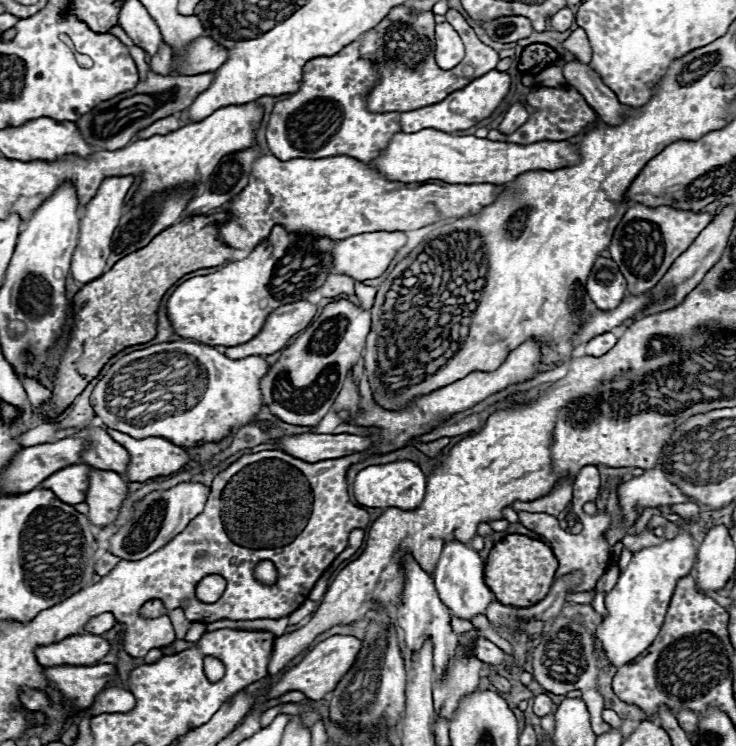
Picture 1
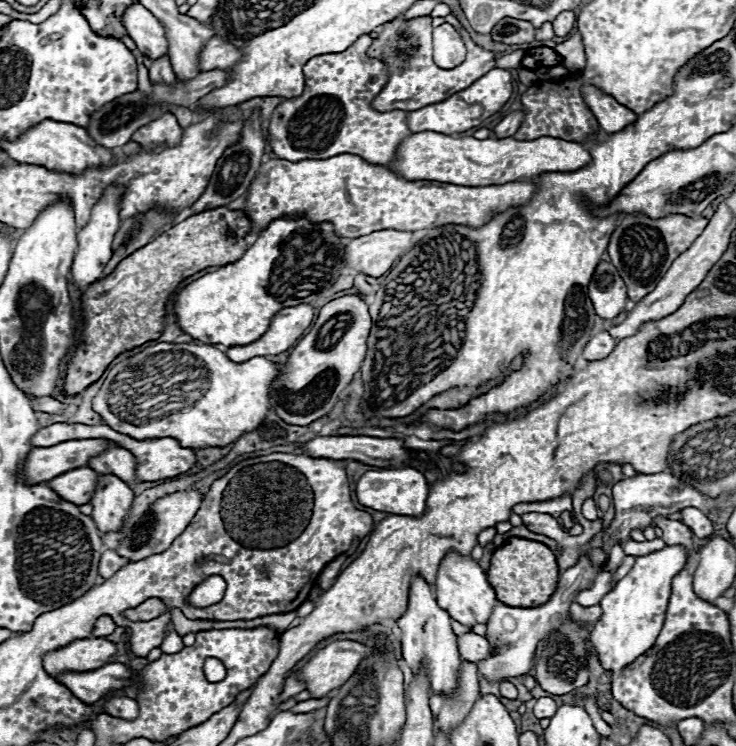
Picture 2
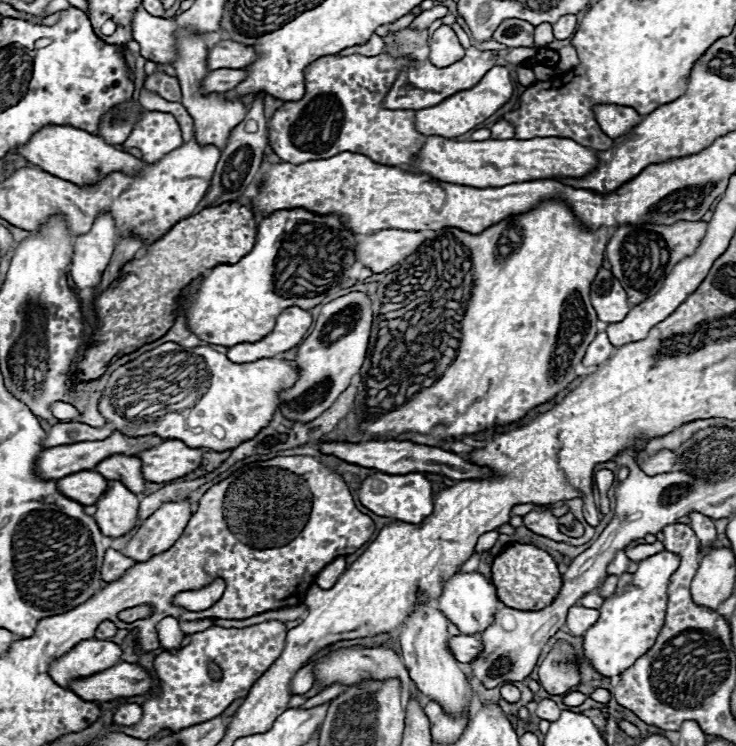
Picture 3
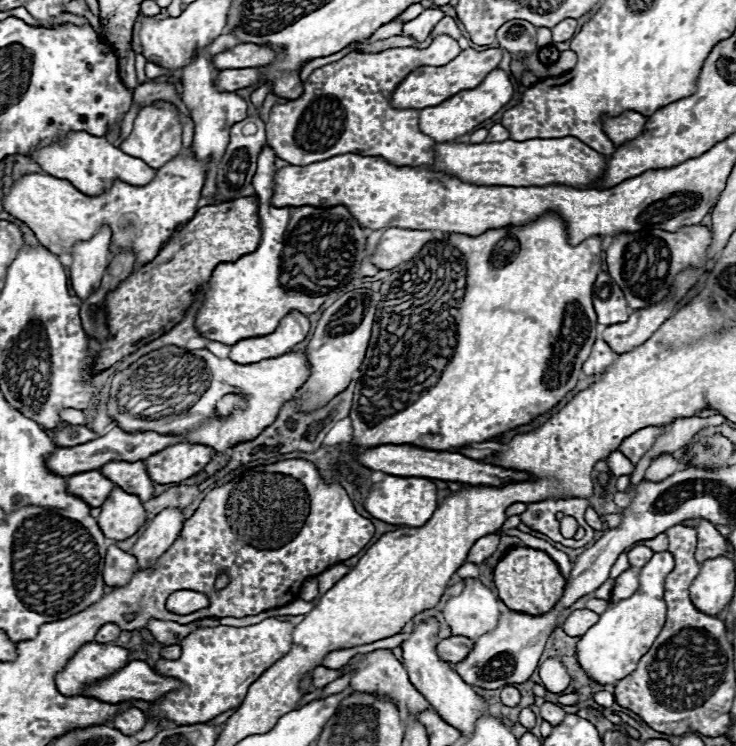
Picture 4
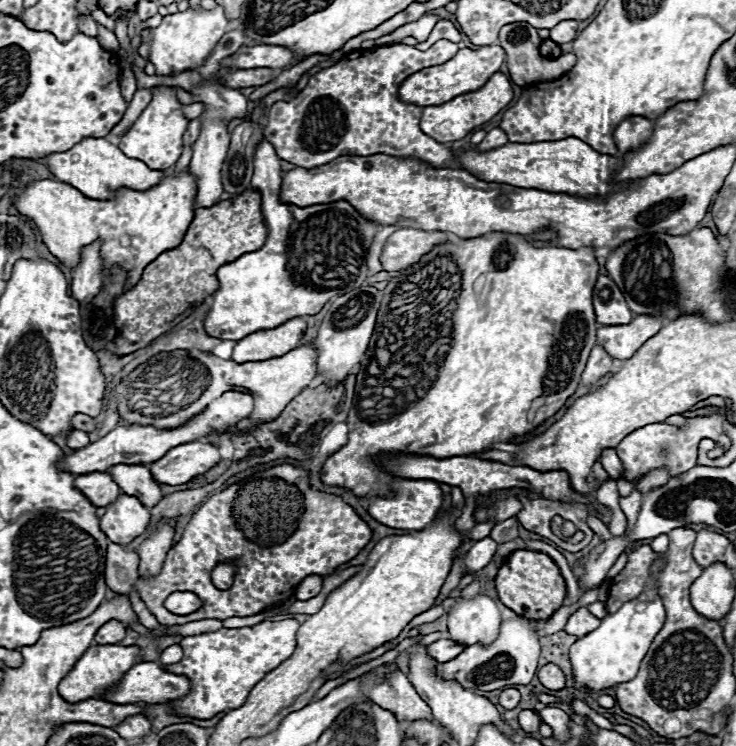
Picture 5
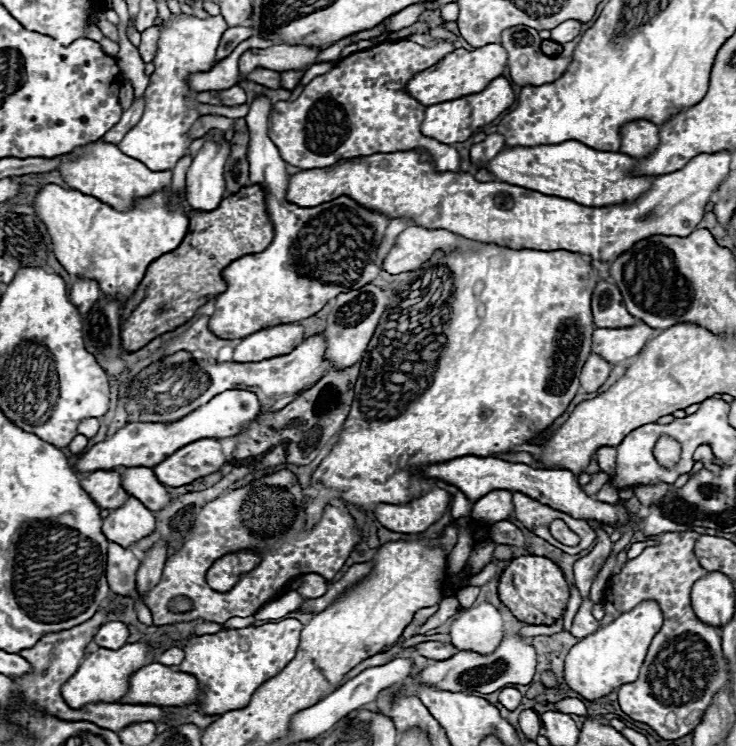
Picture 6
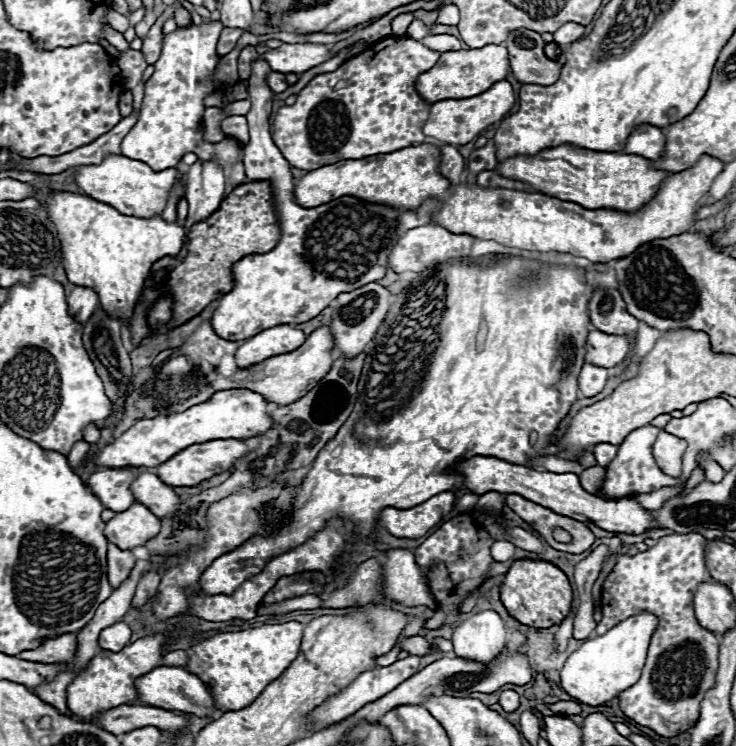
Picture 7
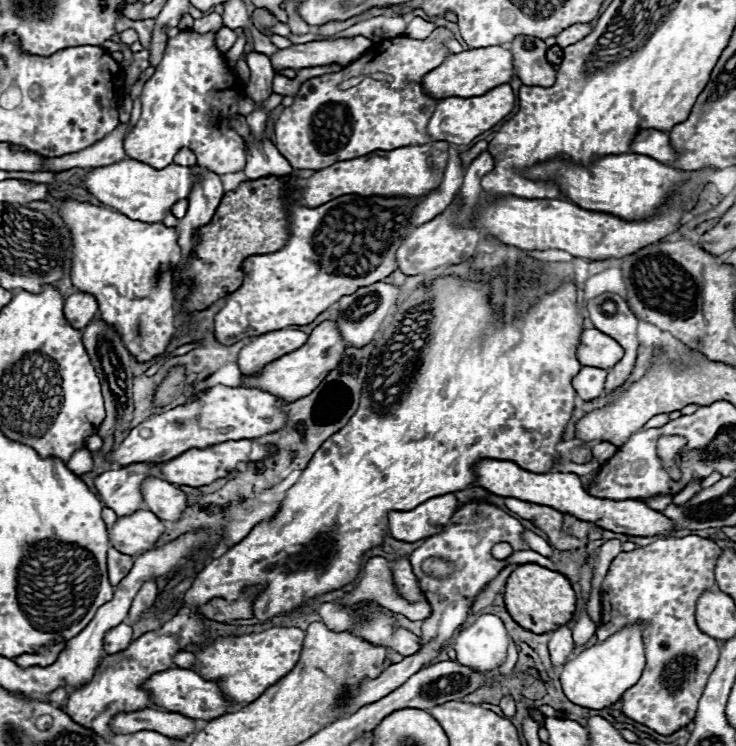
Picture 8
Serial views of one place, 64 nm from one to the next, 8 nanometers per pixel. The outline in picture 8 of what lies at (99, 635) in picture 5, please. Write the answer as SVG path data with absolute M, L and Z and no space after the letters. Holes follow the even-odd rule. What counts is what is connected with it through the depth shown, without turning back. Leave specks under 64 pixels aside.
M120 624L114 630L110 630L104 638L104 650L106 654L118 654L126 650L132 642L132 628L128 624Z

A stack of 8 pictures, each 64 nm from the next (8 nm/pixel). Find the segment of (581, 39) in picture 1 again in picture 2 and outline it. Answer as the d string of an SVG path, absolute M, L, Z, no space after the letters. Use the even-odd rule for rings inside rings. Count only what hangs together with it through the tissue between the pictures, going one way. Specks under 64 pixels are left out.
M574 34L566 41L556 46L555 51L562 56L564 68L584 68L586 64L586 56L584 56L584 48L580 42L580 36Z

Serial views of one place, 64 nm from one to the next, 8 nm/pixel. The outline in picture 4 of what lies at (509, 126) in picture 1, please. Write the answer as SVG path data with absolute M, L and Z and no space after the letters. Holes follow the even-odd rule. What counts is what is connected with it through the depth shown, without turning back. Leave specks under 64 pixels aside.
M496 124L496 126L492 126L492 128L490 128L488 138L486 138L484 142L504 142L506 138L508 138L508 130L506 130L504 126Z

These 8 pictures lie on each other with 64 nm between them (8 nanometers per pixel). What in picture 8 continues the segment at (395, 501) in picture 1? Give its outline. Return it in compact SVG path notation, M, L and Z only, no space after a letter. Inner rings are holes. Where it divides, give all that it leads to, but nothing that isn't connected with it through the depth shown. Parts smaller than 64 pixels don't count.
M442 494L442 496L426 500L424 504L416 506L414 510L408 510L408 512L390 512L388 514L390 534L392 534L392 538L402 540L402 542L416 542L420 538L430 538L430 534L438 534L446 524L450 524L452 516L458 510L458 504L460 502L456 500L454 494Z

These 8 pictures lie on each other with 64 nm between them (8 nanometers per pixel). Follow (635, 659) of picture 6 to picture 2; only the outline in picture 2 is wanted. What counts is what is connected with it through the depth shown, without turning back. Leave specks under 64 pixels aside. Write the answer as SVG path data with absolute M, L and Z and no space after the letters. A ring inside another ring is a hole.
M666 546L664 550L638 556L634 568L610 590L600 606L602 616L590 630L590 646L604 670L618 674L624 666L642 656L654 646L662 630L664 614L670 598L670 582L686 564L686 550L682 546Z

